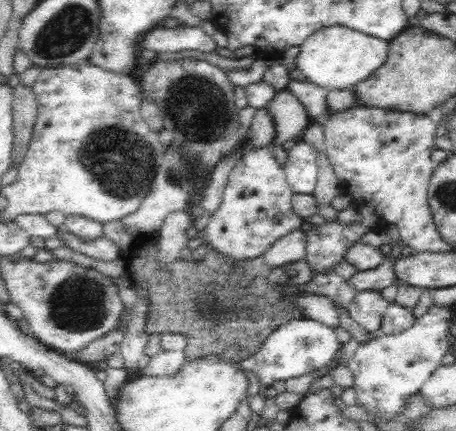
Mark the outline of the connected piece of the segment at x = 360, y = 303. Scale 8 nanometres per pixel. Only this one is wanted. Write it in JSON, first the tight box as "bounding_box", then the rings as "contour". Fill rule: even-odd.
{"bounding_box":[348,290,389,333],"contour":[[[360,290],[352,299],[348,311],[352,319],[369,333],[379,330],[389,303],[378,290]]]}

